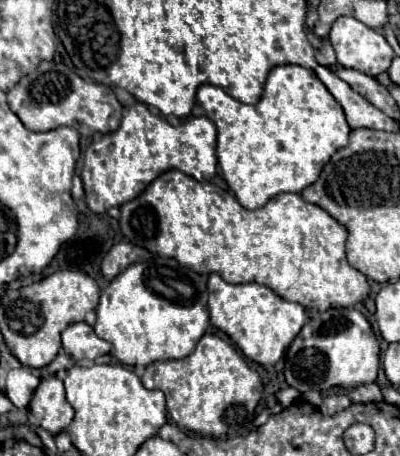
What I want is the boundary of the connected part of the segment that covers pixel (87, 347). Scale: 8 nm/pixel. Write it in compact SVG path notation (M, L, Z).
M73 323L63 331L63 349L67 355L71 355L75 361L81 359L97 359L101 355L107 355L111 351L111 343L105 339L99 339L91 325L87 323Z

